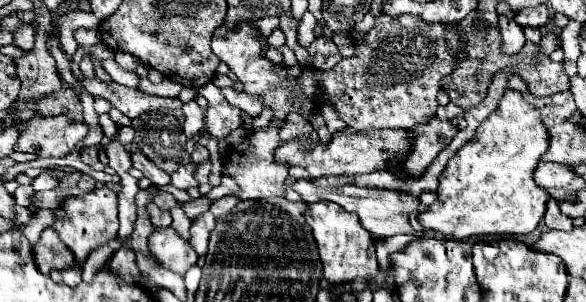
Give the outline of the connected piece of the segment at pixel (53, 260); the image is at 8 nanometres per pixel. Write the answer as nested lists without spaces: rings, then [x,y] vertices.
[[[46,228],[42,232],[42,238],[38,240],[38,244],[34,244],[32,250],[36,252],[36,264],[40,264],[42,272],[64,270],[74,266],[72,252],[64,246],[60,236],[52,232],[52,228]]]

